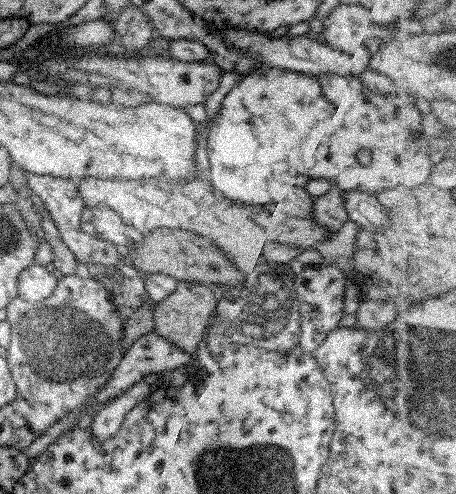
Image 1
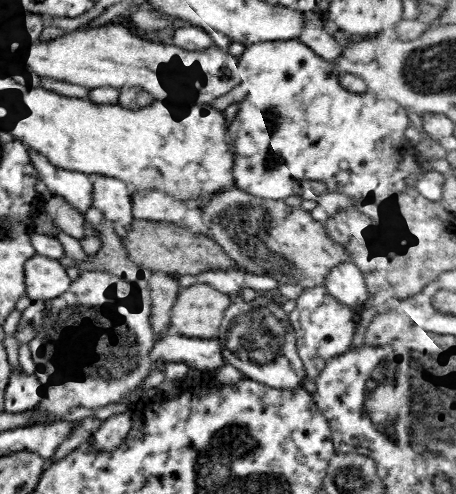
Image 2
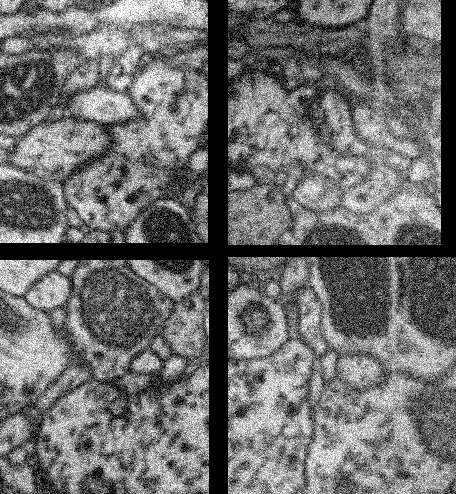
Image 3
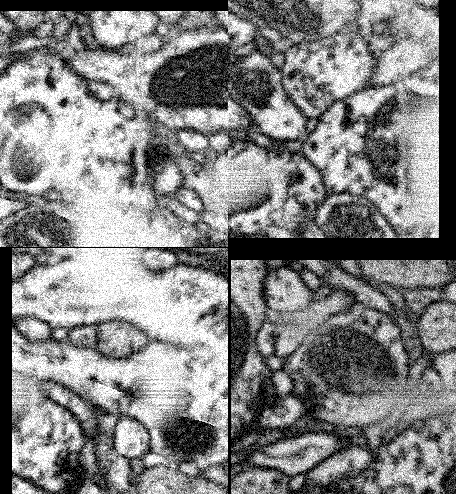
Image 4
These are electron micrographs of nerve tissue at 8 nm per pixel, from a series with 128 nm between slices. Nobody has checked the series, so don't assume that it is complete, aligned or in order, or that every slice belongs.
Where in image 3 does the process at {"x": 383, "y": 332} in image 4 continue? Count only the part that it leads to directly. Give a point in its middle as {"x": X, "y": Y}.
{"x": 14, "y": 354}

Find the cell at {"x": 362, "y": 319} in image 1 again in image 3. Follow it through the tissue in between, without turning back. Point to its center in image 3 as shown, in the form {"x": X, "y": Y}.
{"x": 361, "y": 373}

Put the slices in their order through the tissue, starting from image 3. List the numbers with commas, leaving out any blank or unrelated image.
3, 1, 2, 4

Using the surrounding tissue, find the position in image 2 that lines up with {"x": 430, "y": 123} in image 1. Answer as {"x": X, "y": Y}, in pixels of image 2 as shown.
{"x": 414, "y": 128}

